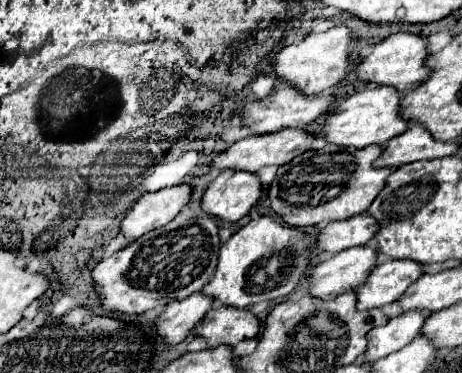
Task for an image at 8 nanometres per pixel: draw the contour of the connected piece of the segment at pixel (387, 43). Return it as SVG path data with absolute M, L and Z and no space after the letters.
M406 32L390 34L386 40L378 42L370 54L360 58L358 68L354 72L356 72L358 80L362 80L366 84L392 86L394 90L410 92L430 76L430 70L424 64L426 56L428 56L428 50L426 50L426 44L424 44L422 36L406 34Z

